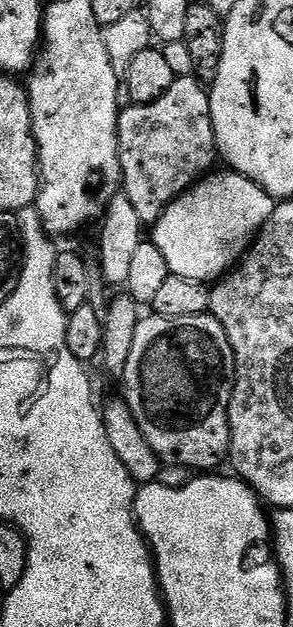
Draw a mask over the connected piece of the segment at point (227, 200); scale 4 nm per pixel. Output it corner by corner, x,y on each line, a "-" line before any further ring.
223,172
200,179
189,193
174,199
153,224
152,242
164,254
171,274
201,283
212,283
225,276
274,212
276,201
251,179

